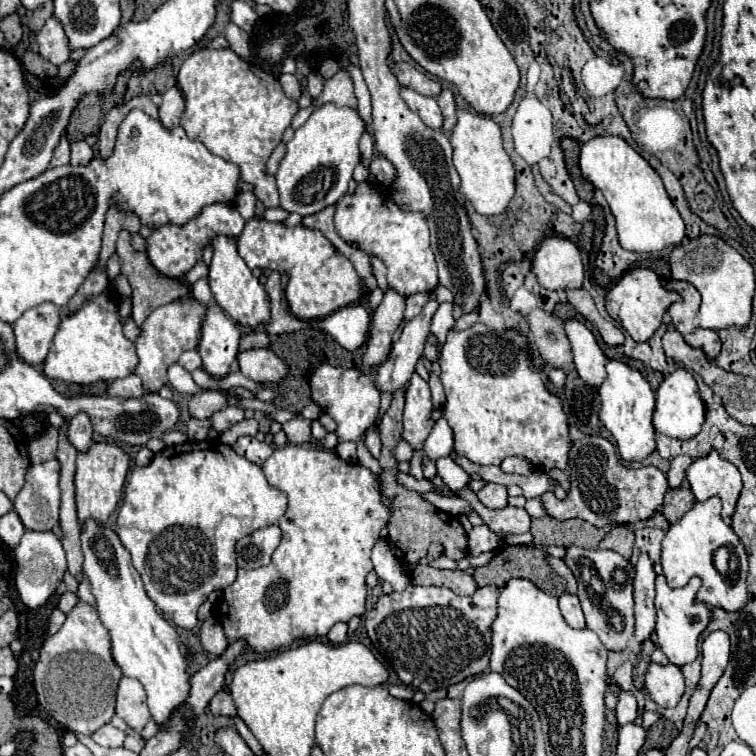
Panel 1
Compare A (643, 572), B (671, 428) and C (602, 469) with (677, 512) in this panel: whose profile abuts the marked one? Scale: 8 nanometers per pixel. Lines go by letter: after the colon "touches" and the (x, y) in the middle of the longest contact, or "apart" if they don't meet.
A: apart
B: apart
C: touches (663, 500)

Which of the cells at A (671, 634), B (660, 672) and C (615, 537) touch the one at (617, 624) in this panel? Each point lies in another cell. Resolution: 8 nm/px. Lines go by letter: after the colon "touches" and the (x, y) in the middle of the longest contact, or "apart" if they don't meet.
A: apart
B: apart
C: touches (614, 551)

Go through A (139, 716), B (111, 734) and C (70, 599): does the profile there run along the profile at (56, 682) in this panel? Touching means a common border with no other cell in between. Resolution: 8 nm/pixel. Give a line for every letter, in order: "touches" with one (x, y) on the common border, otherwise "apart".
A: touches (116, 694)
B: touches (100, 727)
C: touches (73, 607)

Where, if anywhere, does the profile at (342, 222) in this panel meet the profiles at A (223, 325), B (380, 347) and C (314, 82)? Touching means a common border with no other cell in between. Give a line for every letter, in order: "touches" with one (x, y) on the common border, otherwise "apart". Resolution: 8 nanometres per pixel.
A: apart
B: touches (397, 292)
C: apart

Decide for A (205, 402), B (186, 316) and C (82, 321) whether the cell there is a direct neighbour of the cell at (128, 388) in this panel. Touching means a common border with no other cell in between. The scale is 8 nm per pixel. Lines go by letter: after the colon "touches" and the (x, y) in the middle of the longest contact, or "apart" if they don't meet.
A: apart
B: touches (140, 380)
C: touches (120, 377)

